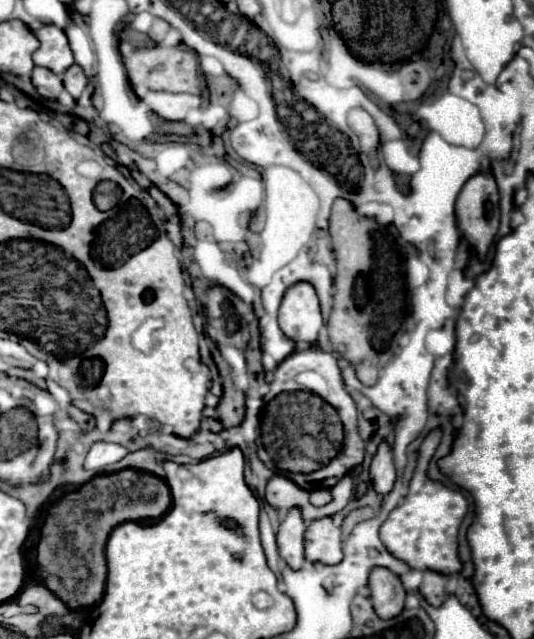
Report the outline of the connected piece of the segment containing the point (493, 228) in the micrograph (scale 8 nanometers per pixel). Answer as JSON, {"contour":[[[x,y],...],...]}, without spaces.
{"contour":[[[476,173],[468,183],[462,187],[458,201],[456,201],[456,215],[458,215],[458,227],[462,229],[462,235],[468,239],[468,243],[478,251],[480,257],[486,255],[496,231],[498,231],[498,187],[492,173]]]}

